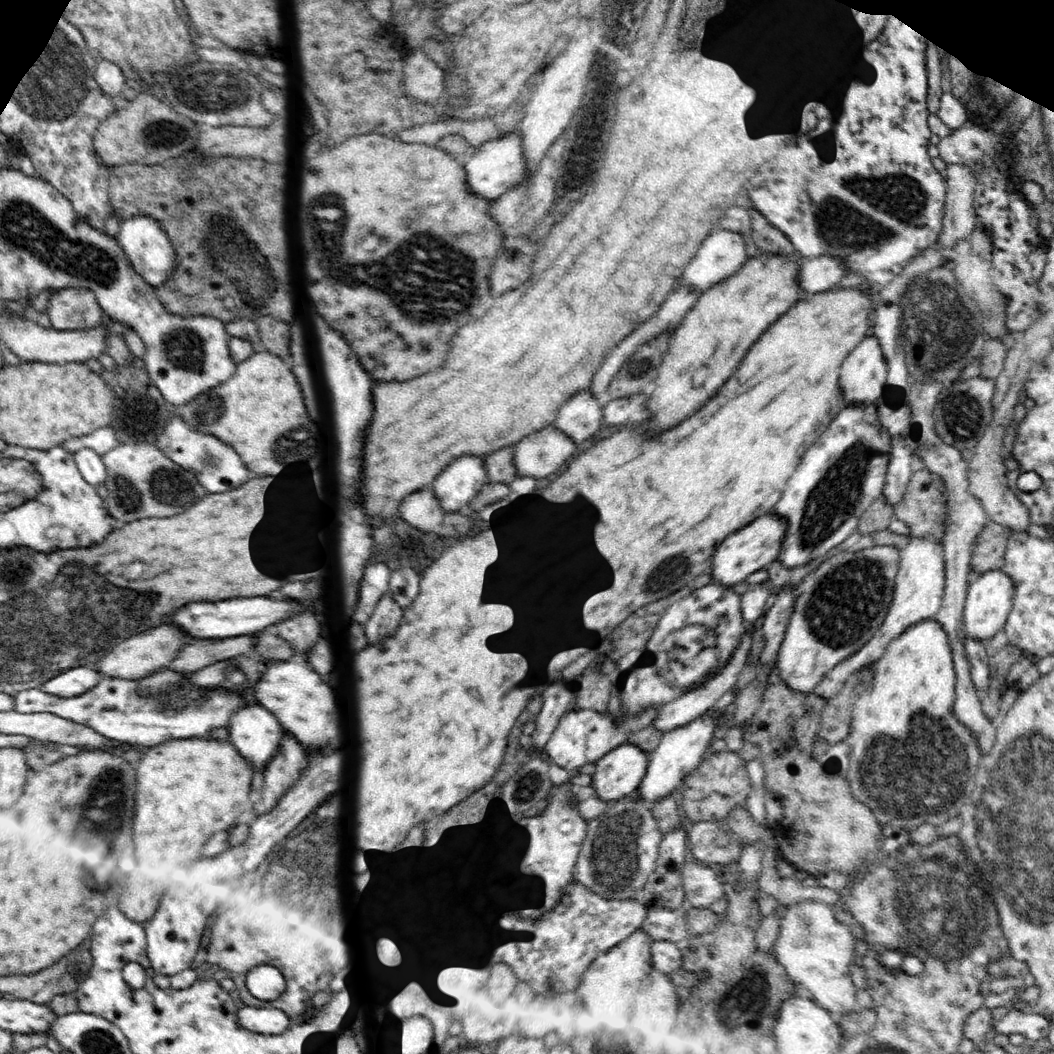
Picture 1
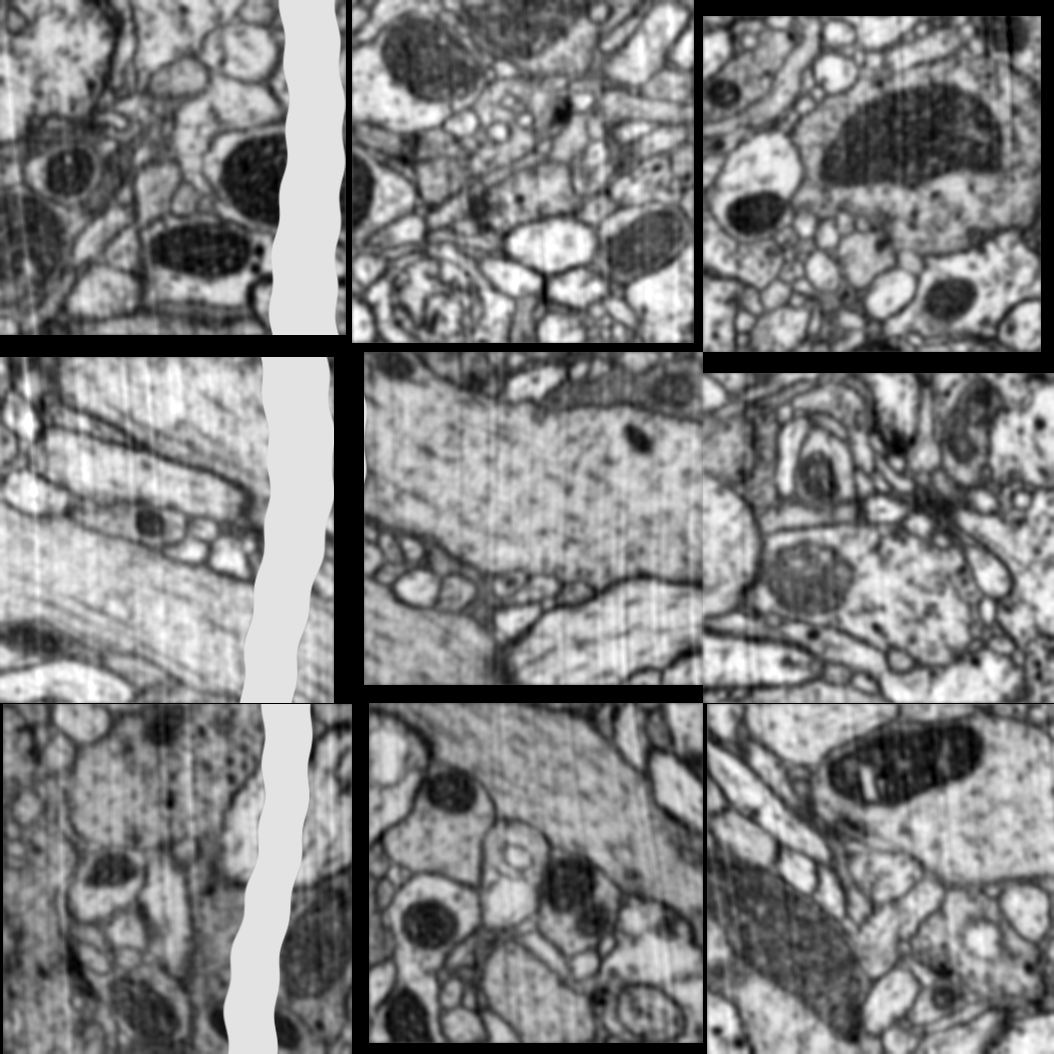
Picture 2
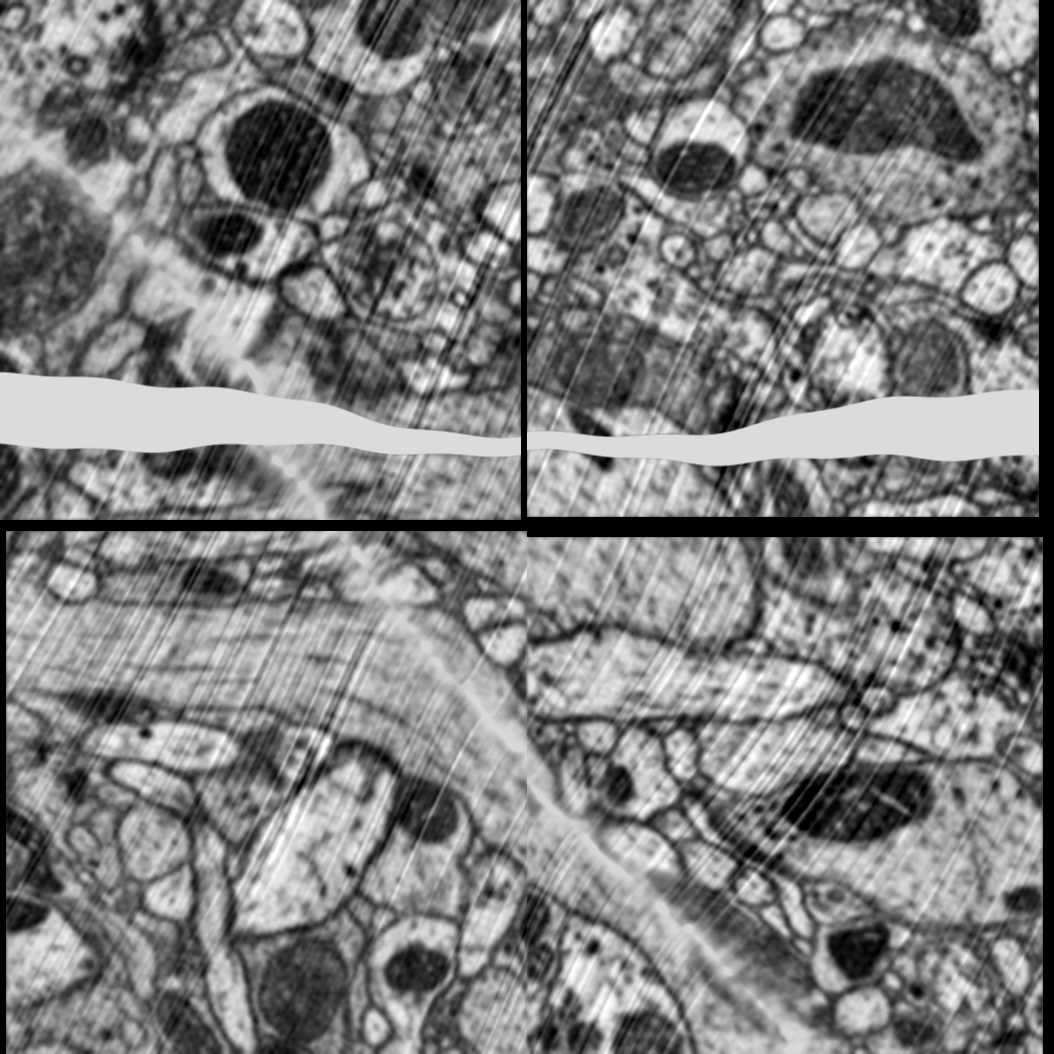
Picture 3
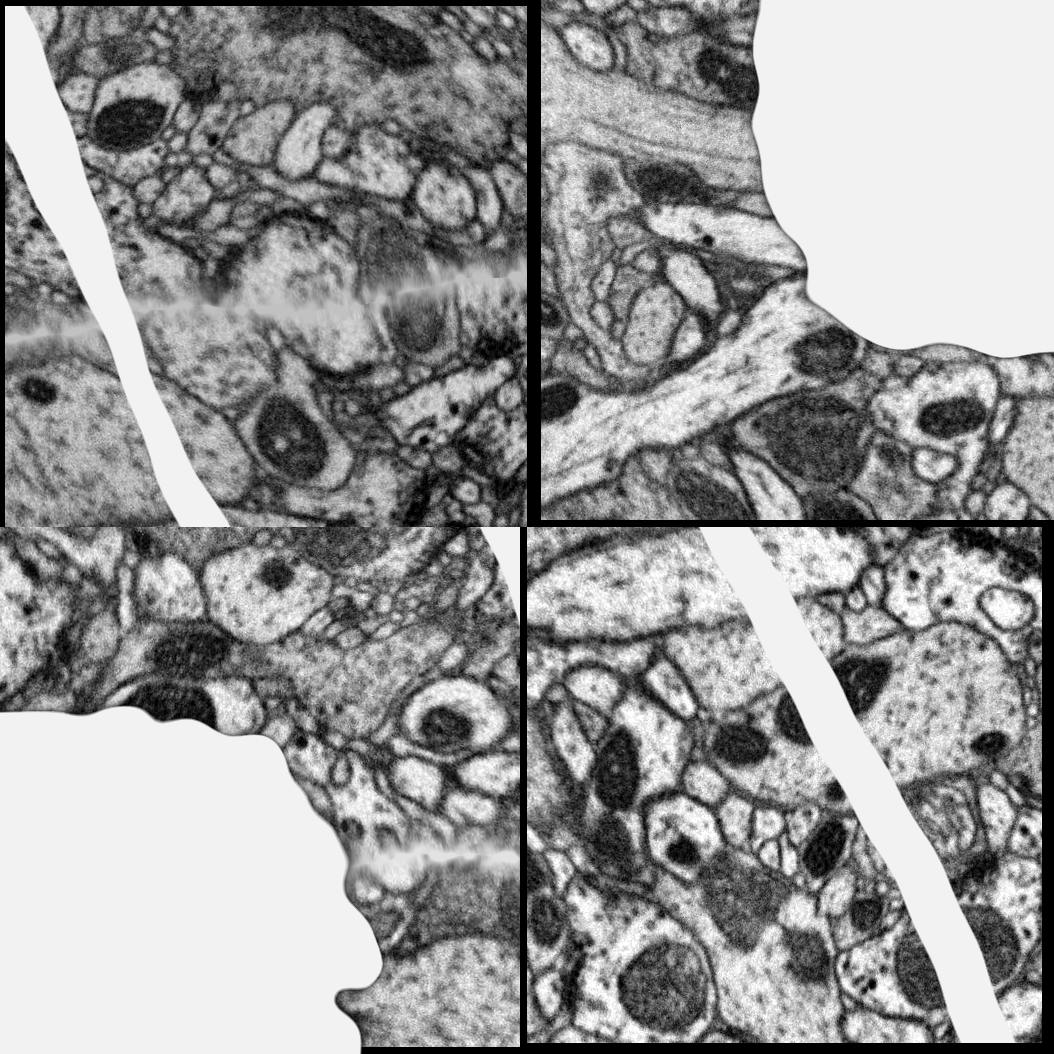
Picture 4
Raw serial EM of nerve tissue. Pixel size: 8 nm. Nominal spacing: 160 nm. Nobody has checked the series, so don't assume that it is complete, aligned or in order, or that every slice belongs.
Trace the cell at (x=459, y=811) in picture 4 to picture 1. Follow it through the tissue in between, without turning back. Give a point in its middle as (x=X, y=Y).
(x=577, y=739)

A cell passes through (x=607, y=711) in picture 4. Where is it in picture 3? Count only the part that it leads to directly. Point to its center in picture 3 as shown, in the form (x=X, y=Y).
(x=598, y=738)

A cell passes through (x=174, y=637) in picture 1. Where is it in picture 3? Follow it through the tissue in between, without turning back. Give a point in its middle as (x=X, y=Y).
(x=710, y=865)

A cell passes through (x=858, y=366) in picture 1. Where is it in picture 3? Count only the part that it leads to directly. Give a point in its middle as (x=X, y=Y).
(x=161, y=296)

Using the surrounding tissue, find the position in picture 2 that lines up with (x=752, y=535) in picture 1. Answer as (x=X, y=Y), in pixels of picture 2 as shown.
(x=255, y=306)

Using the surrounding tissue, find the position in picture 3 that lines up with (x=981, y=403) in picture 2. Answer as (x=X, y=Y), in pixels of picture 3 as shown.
(x=938, y=361)

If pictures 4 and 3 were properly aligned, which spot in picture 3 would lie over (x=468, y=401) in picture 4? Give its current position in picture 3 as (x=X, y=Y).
(x=985, y=542)

